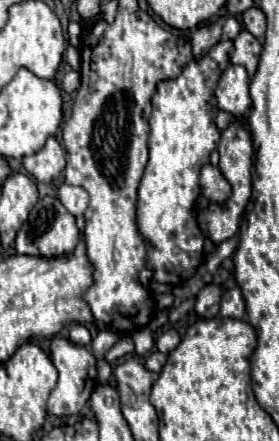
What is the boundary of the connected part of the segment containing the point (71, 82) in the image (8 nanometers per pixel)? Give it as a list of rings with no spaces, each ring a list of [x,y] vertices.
[[[68,71],[68,73],[64,75],[62,89],[64,89],[64,91],[68,91],[68,93],[72,93],[78,85],[80,85],[80,73],[78,73],[78,71]]]

